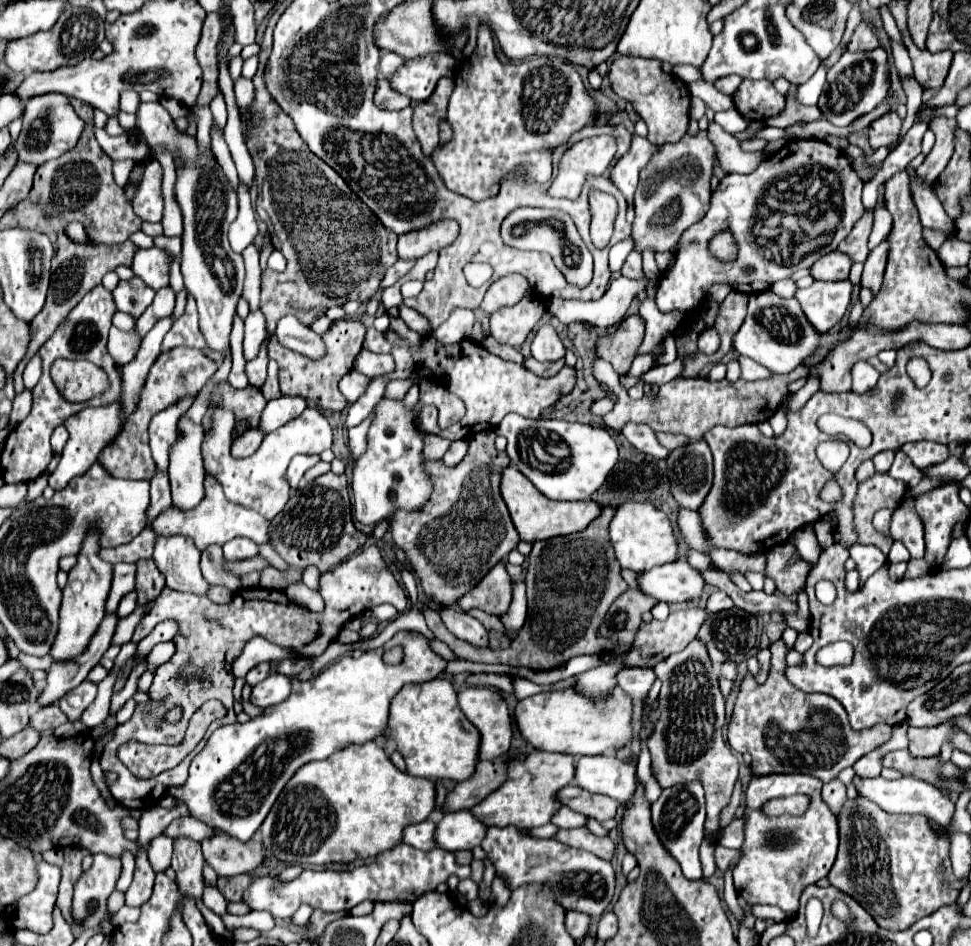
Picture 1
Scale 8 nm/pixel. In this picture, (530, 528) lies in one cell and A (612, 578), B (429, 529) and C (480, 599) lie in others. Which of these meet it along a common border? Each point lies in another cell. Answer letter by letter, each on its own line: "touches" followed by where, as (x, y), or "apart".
A: touches (571, 533)
B: touches (506, 505)
C: apart

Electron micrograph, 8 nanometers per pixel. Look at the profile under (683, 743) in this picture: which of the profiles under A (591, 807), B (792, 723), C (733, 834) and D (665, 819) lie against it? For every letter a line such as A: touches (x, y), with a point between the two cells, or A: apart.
A: apart
B: touches (731, 748)
C: touches (718, 836)
D: touches (704, 798)

